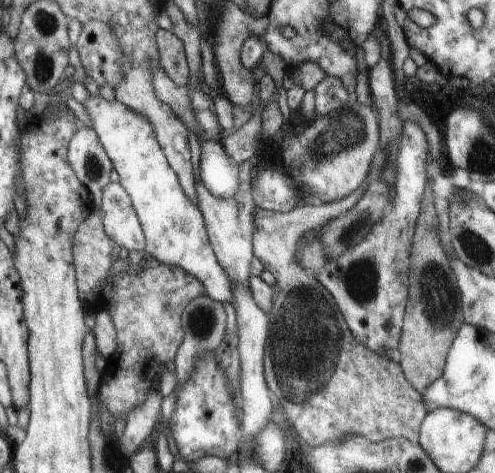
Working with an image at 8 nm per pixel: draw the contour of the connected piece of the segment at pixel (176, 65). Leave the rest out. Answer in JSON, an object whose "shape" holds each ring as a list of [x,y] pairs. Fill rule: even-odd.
{"shape":[[[167,29],[157,31],[157,45],[161,55],[161,69],[181,87],[191,81],[191,69],[183,41]]]}

